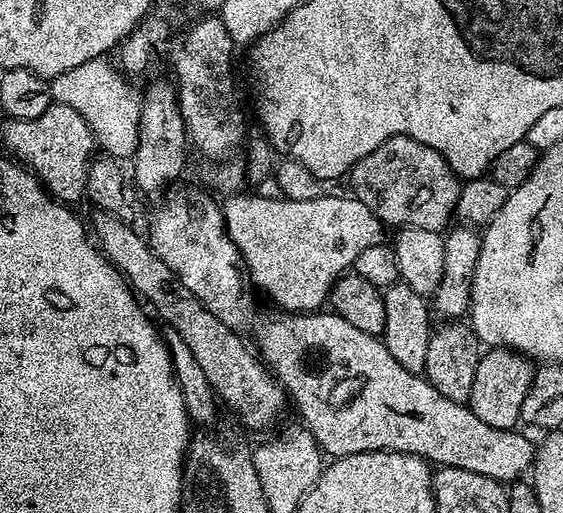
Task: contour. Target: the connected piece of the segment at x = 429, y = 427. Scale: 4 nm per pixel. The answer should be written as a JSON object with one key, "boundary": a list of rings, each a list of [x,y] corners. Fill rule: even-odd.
{"boundary":[[[188,187],[184,191],[184,195],[177,189],[167,192],[168,200],[157,209],[152,215],[152,224],[146,231],[146,238],[149,245],[152,246],[153,253],[162,261],[166,261],[166,265],[170,265],[170,269],[178,277],[178,281],[182,281],[182,285],[186,285],[186,289],[190,289],[190,293],[194,293],[194,297],[198,297],[198,301],[202,301],[202,305],[206,309],[210,309],[210,313],[214,313],[214,317],[218,317],[218,321],[222,321],[230,328],[241,333],[247,332],[247,327],[252,327],[256,323],[256,343],[255,350],[258,352],[259,358],[263,360],[269,371],[276,376],[281,387],[284,388],[287,398],[296,402],[296,407],[300,410],[303,426],[308,428],[308,432],[314,437],[314,441],[319,445],[321,452],[328,457],[339,457],[342,455],[353,455],[354,453],[366,453],[367,451],[397,451],[398,453],[410,453],[417,455],[420,459],[428,460],[429,464],[439,465],[440,467],[457,467],[458,469],[470,469],[470,473],[482,473],[491,479],[498,479],[501,483],[508,485],[513,481],[519,480],[520,475],[531,468],[536,458],[536,447],[524,435],[519,435],[519,430],[513,429],[494,429],[494,425],[486,425],[486,421],[481,421],[479,417],[472,412],[471,407],[459,403],[458,401],[450,401],[450,397],[442,397],[442,393],[438,393],[438,389],[434,389],[434,385],[430,385],[423,375],[415,375],[406,369],[402,369],[402,365],[398,365],[398,361],[394,361],[394,357],[390,357],[390,349],[386,349],[383,338],[371,335],[370,333],[362,333],[362,329],[358,329],[355,325],[350,325],[350,321],[342,321],[342,317],[338,317],[331,310],[321,309],[315,313],[289,313],[279,309],[268,309],[272,311],[260,311],[256,315],[256,299],[254,288],[249,280],[247,270],[240,250],[234,245],[234,241],[224,230],[224,212],[219,202],[215,203],[210,196],[204,191],[199,191],[196,187]]]}

